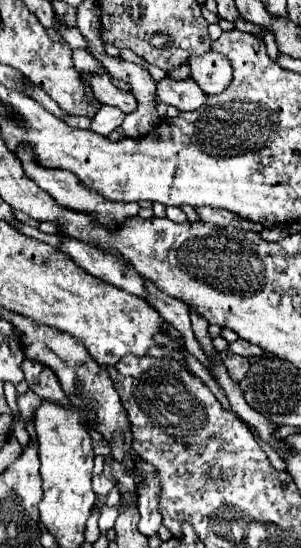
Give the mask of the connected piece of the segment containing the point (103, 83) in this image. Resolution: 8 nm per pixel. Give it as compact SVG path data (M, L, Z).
M94 74L88 78L90 82L90 88L94 92L94 96L102 102L102 104L108 104L108 106L114 106L114 108L120 108L122 112L132 112L136 108L136 100L134 100L134 94L132 92L124 92L120 88L116 88L110 80L108 74L100 76L100 74Z

